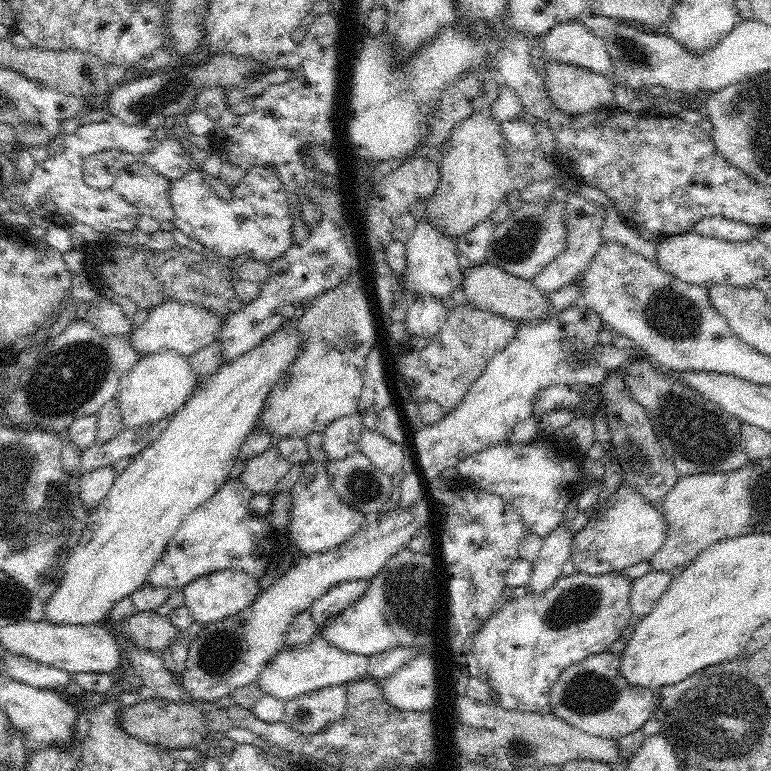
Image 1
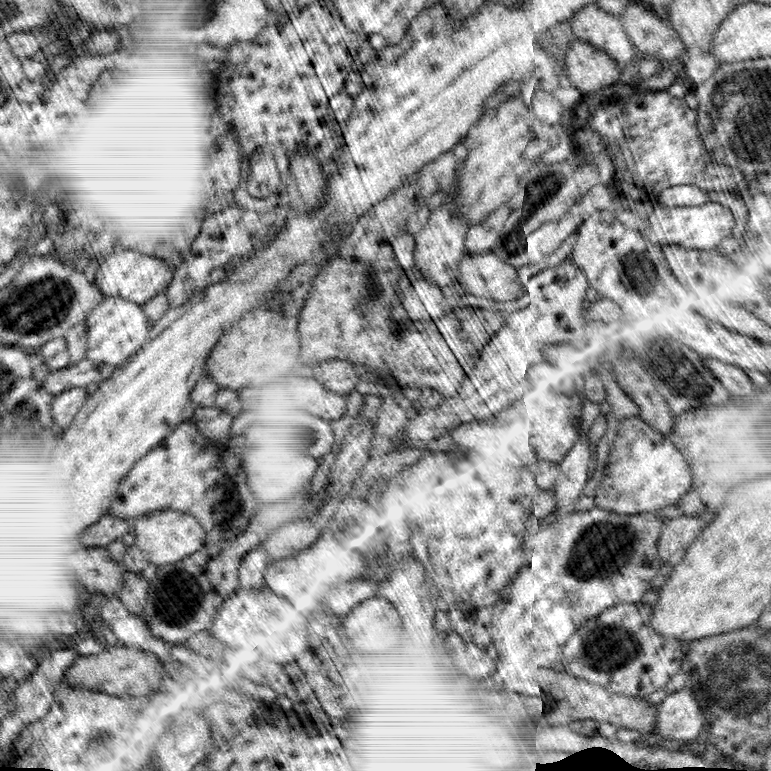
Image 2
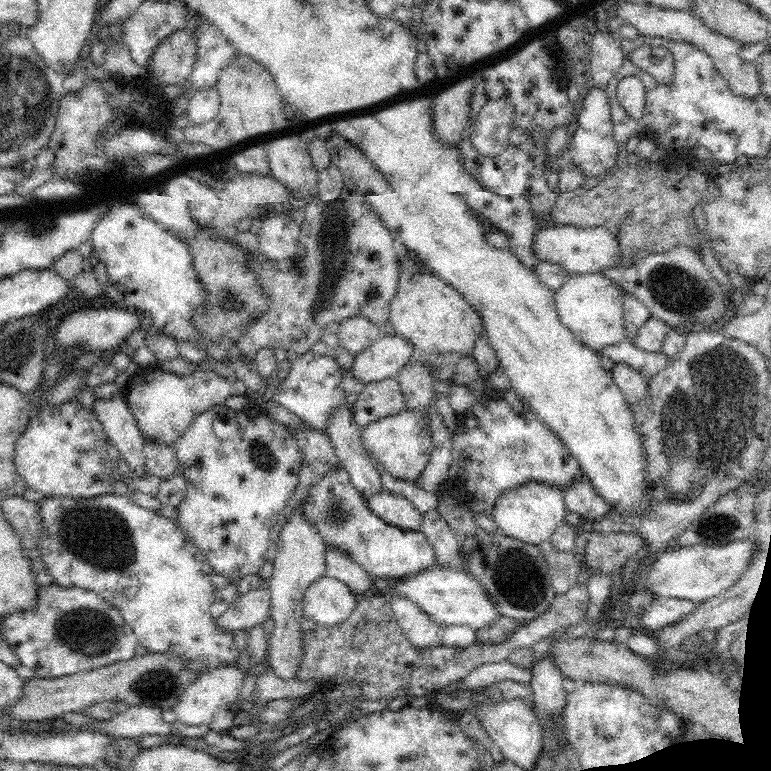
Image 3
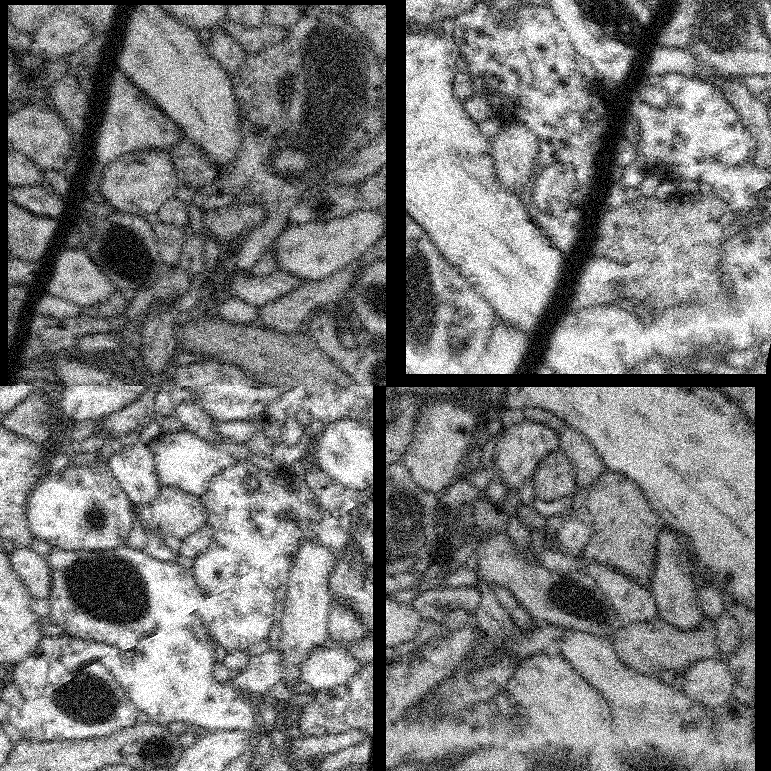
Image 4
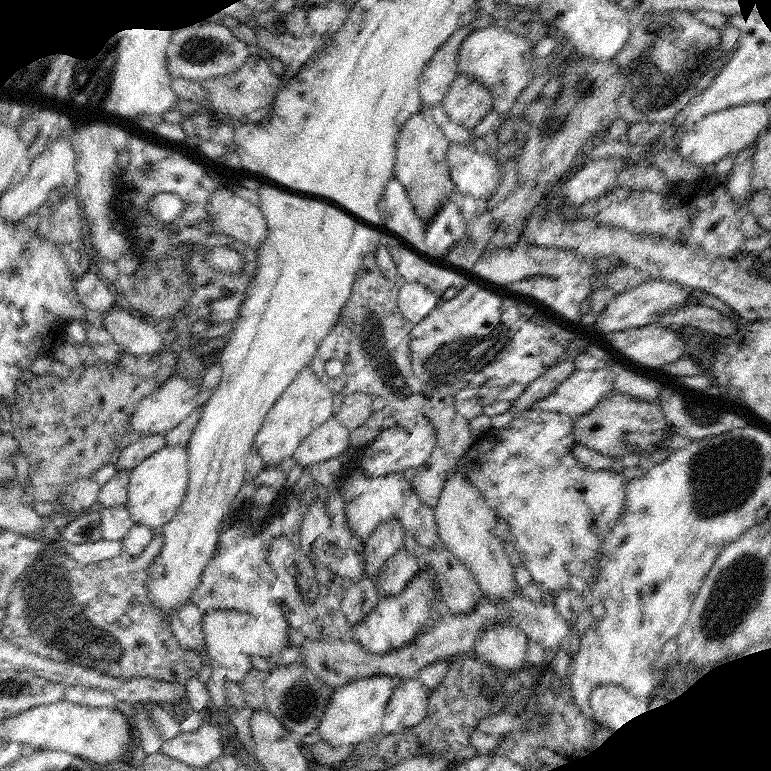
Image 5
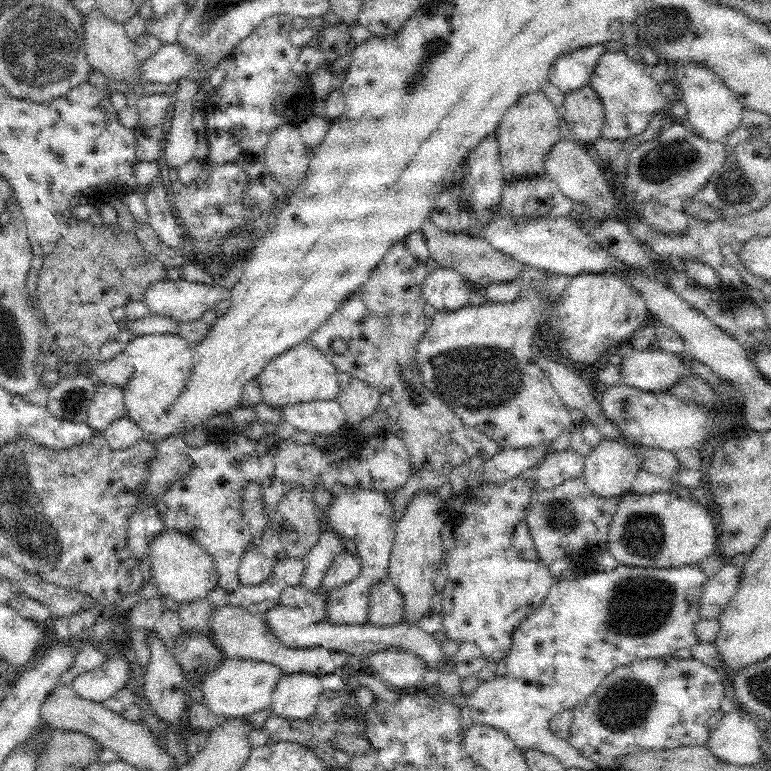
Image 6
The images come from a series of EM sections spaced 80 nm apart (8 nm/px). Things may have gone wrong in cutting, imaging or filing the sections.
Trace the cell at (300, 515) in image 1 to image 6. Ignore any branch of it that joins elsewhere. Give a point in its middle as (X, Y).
(368, 517)

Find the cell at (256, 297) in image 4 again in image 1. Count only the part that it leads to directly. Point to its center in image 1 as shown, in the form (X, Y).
(21, 669)

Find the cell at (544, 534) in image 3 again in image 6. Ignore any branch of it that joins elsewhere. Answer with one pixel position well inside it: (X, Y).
(179, 566)

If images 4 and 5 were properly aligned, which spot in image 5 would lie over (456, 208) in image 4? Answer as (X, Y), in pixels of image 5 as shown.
(320, 255)

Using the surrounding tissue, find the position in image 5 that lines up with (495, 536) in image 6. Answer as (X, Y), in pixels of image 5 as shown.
(541, 462)

